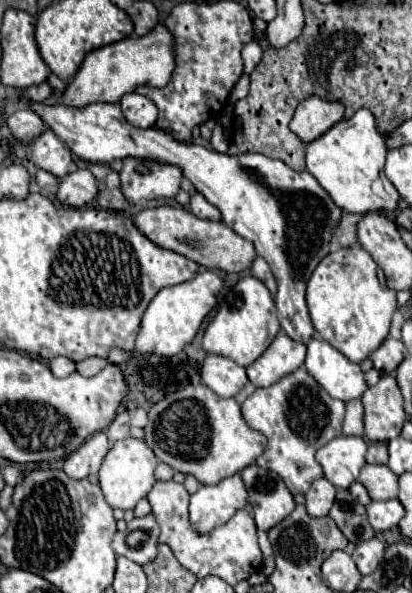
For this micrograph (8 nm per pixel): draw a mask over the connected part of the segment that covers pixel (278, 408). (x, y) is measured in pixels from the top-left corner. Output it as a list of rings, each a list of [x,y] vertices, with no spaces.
[[[300,367],[278,383],[256,389],[242,403],[242,415],[252,429],[264,433],[268,439],[268,447],[256,463],[262,469],[278,473],[284,485],[296,495],[306,493],[312,481],[322,477],[322,465],[316,461],[316,451],[342,433],[344,401],[330,397],[306,367]]]

